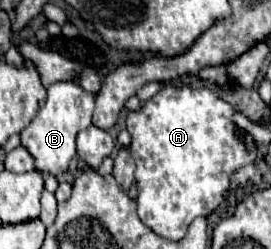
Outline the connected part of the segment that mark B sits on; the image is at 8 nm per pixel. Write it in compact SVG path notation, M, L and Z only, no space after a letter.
M60 81L50 85L44 107L38 111L32 123L28 123L28 127L24 127L24 131L20 133L22 145L32 155L38 171L52 175L62 175L68 171L68 163L76 155L76 135L82 129L80 99L94 99L94 95L86 93L80 85L72 81Z

